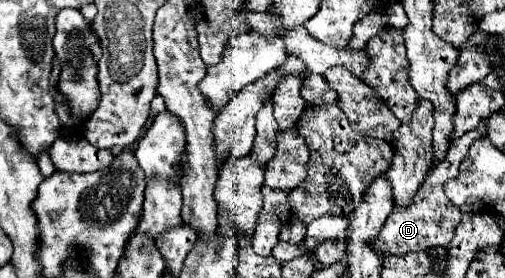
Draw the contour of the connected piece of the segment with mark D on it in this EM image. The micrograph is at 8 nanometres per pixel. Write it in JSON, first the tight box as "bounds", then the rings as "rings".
{"bounds":[370,121,486,257],"rings":[[[482,121],[478,125],[478,129],[474,129],[474,131],[466,133],[464,137],[456,139],[450,145],[446,157],[428,169],[426,181],[420,185],[420,189],[412,197],[410,205],[392,209],[392,213],[386,219],[386,225],[382,227],[378,237],[370,239],[370,247],[374,249],[374,253],[378,257],[382,253],[384,255],[388,255],[388,253],[390,255],[404,255],[404,253],[410,253],[410,251],[426,251],[430,247],[446,247],[452,241],[462,213],[458,213],[458,209],[454,209],[454,205],[450,205],[450,201],[446,201],[446,193],[444,193],[442,185],[448,179],[454,179],[458,175],[458,165],[466,157],[472,141],[478,139],[478,137],[484,137],[484,133],[486,133],[486,121]]]}

